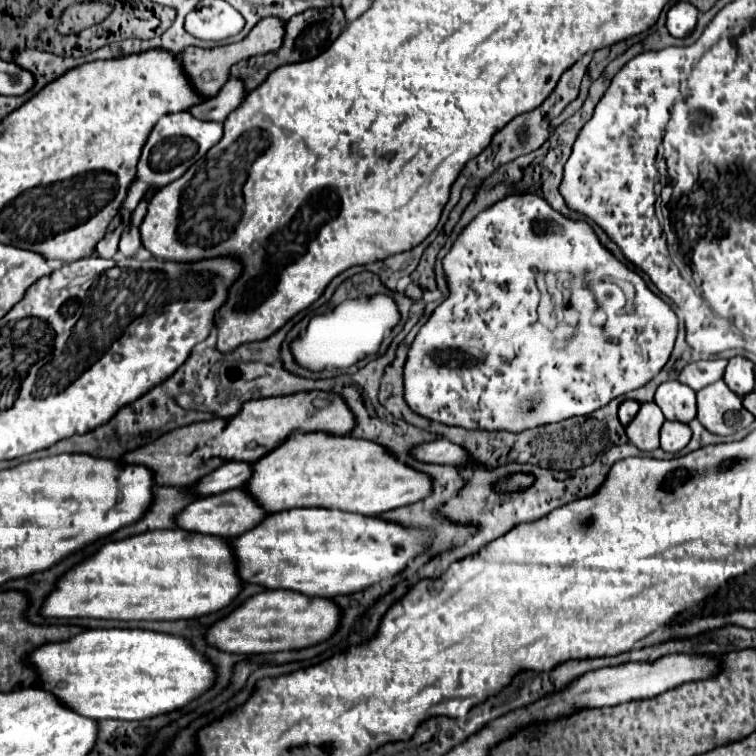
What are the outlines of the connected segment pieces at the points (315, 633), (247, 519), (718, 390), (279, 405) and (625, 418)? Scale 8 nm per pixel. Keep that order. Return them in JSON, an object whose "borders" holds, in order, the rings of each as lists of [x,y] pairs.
{"borders":[[[[265,590],[247,598],[205,634],[209,646],[229,654],[273,654],[301,650],[327,640],[339,626],[341,610],[333,600],[307,598],[289,590]]],[[[235,488],[235,490],[227,490],[215,496],[207,496],[207,498],[199,498],[191,504],[187,504],[177,516],[175,522],[181,530],[195,530],[197,534],[215,534],[219,538],[235,538],[239,534],[245,534],[247,530],[255,528],[257,522],[267,516],[265,510],[261,510],[261,506],[255,506],[257,502],[243,490],[243,488]]],[[[723,380],[697,392],[697,420],[713,434],[733,434],[735,428],[749,426],[755,416],[747,412],[741,398]]],[[[299,392],[291,396],[277,396],[277,398],[259,398],[245,402],[243,408],[227,420],[227,426],[213,442],[213,456],[225,460],[241,460],[241,462],[255,462],[263,454],[277,448],[291,432],[309,430],[311,432],[327,432],[333,436],[349,434],[355,426],[355,418],[347,404],[327,392]]],[[[625,400],[621,406],[619,406],[619,420],[621,420],[621,424],[623,426],[627,426],[631,420],[633,420],[633,416],[639,412],[639,402],[635,402],[635,400]]]]}

